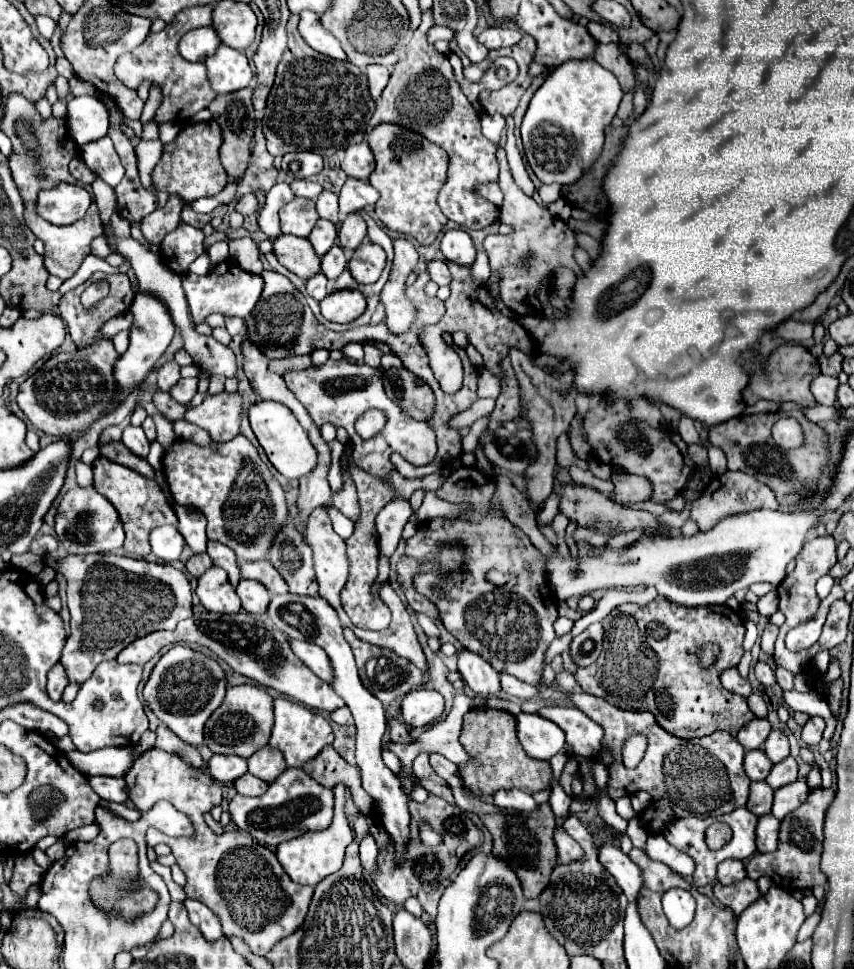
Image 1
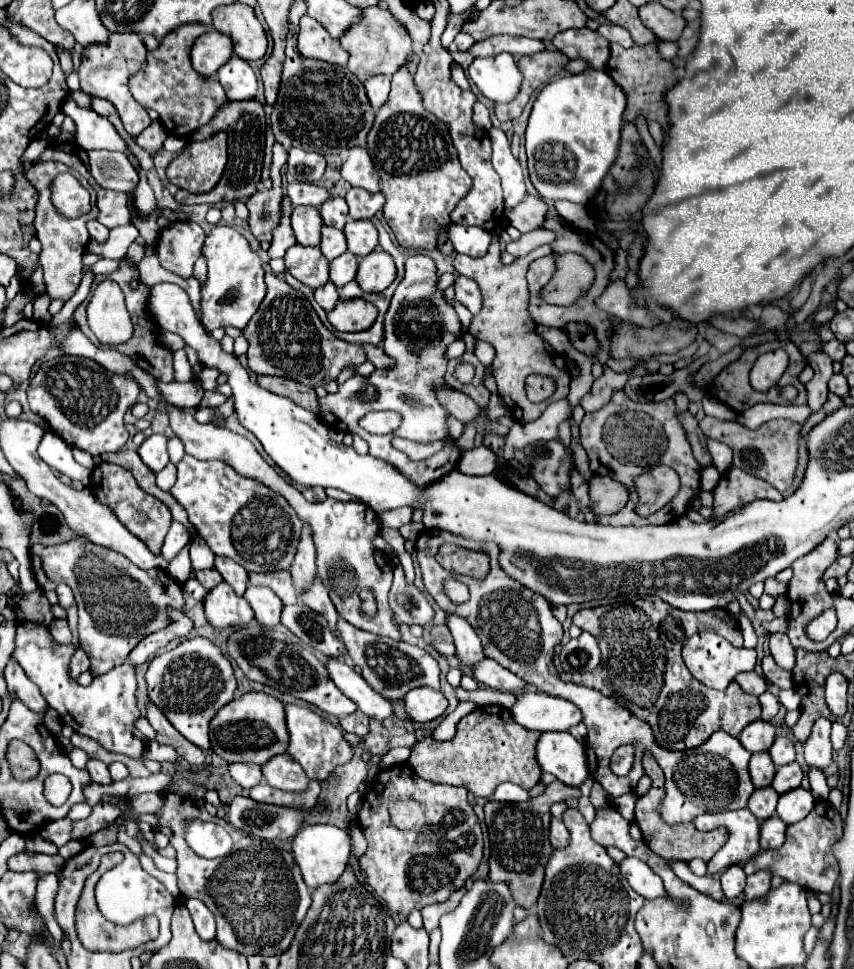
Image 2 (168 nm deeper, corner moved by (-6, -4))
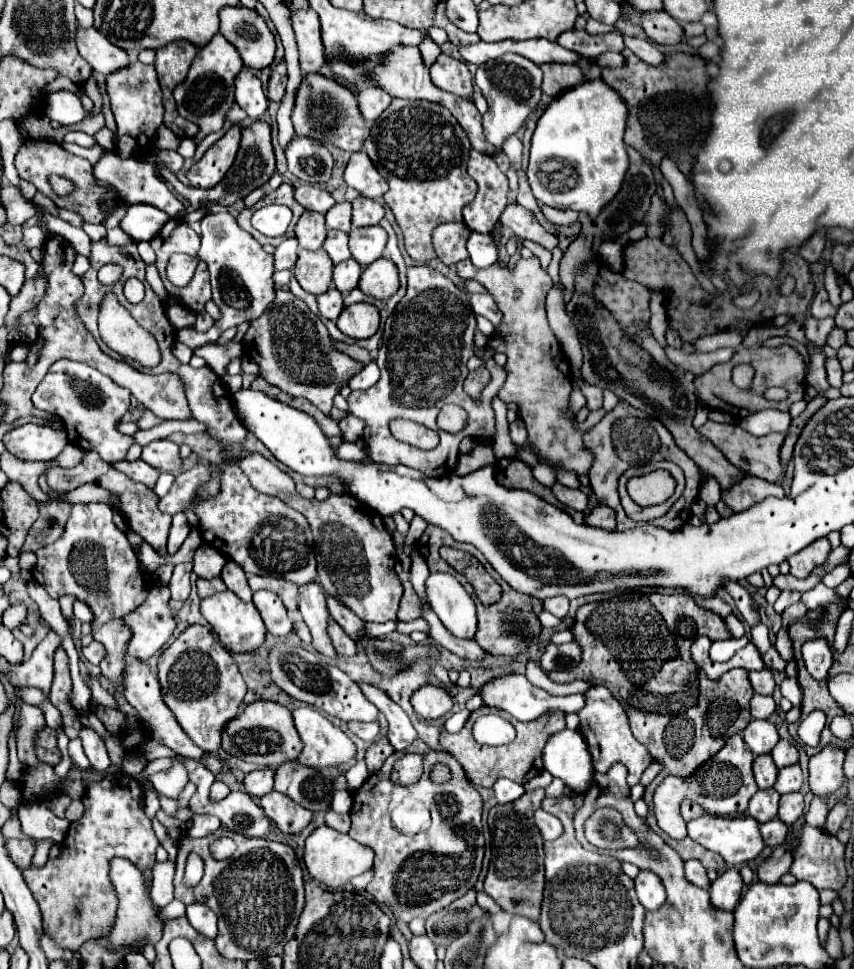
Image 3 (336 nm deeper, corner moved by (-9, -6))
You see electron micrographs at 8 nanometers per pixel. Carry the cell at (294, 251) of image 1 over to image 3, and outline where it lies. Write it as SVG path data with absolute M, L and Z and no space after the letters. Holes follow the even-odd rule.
M323 248L315 252L299 250L299 260L293 268L293 274L305 292L319 296L331 290L333 286L331 272L333 272L333 262Z

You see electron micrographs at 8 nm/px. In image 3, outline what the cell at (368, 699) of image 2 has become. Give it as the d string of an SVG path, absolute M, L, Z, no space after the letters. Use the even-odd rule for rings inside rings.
M359 684L367 700L371 700L381 714L387 716L389 720L389 742L395 750L405 750L413 740L417 740L417 730L413 728L409 716L379 688L369 686L369 684Z

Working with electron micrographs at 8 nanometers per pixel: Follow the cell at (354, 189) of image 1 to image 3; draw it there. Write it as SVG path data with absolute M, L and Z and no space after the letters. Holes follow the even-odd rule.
M359 196L353 200L353 228L377 226L385 216L385 208L381 202Z

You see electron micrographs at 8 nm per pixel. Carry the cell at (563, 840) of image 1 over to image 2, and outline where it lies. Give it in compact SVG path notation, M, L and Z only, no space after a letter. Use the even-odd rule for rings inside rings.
M552 818L552 824L550 824L550 842L554 848L566 848L568 846L568 828L564 828L564 824L556 818Z

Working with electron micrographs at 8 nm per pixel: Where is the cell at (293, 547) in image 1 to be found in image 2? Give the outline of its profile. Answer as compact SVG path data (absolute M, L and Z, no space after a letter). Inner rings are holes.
M318 576L314 578L312 586L308 586L308 588L300 594L300 600L302 600L308 608L312 608L314 612L322 614L322 616L330 622L330 628L332 628L332 630L336 628L338 612L336 612L332 600L330 600L330 596L328 596L328 590L324 588L324 584L322 584L322 580L320 580Z

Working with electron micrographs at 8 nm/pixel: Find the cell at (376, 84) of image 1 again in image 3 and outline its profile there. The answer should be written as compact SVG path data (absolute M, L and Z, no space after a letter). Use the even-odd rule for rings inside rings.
M367 86L359 92L359 110L367 122L373 122L391 104L391 96L379 86Z

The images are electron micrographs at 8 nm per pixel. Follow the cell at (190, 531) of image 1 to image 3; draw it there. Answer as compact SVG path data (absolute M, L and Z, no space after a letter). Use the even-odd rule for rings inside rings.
M203 544L195 552L193 572L199 578L215 578L215 576L221 574L221 568L225 566L225 562L227 562L227 558L223 558L223 554L219 554L219 550L215 550L213 546Z

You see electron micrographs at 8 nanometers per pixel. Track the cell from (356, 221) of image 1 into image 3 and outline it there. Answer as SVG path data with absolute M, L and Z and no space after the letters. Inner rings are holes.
M381 226L355 228L349 232L351 254L361 266L369 266L377 258L381 258L385 244L387 244L387 232Z

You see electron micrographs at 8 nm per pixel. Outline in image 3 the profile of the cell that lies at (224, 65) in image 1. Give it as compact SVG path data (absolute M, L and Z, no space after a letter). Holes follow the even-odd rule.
M243 68L235 78L235 102L249 114L249 120L259 120L269 106L261 80L253 70Z

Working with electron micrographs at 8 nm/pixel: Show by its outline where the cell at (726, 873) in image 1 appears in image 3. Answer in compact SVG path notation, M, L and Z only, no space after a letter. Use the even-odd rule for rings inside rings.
M729 868L729 870L721 872L719 878L709 888L711 906L717 910L733 912L737 902L741 900L741 890L743 890L743 880L739 876L739 870Z

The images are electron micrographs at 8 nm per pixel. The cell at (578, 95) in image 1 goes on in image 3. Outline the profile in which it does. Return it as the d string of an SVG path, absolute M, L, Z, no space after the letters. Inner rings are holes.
M603 80L583 82L557 96L537 122L527 166L529 184L541 204L585 212L591 218L615 198L623 184L629 158L623 144L625 102Z

